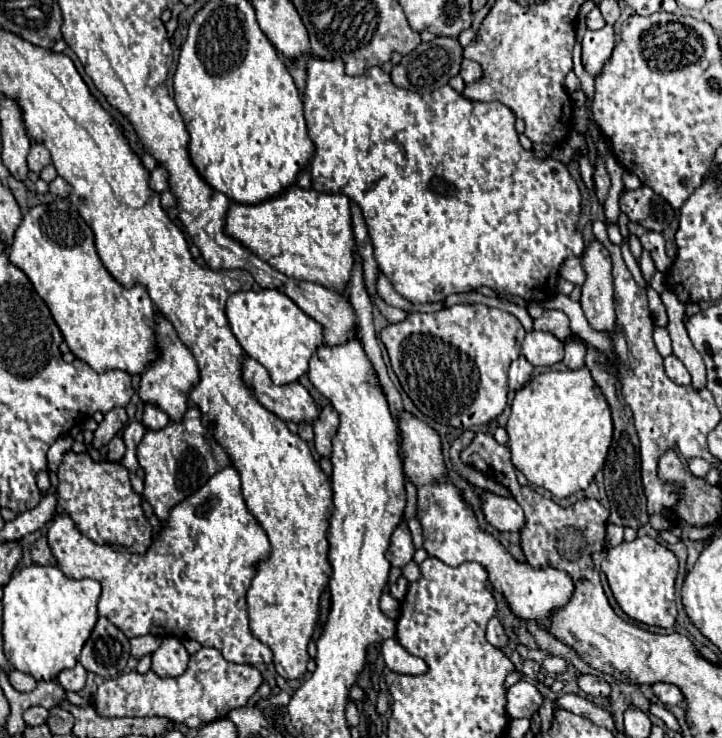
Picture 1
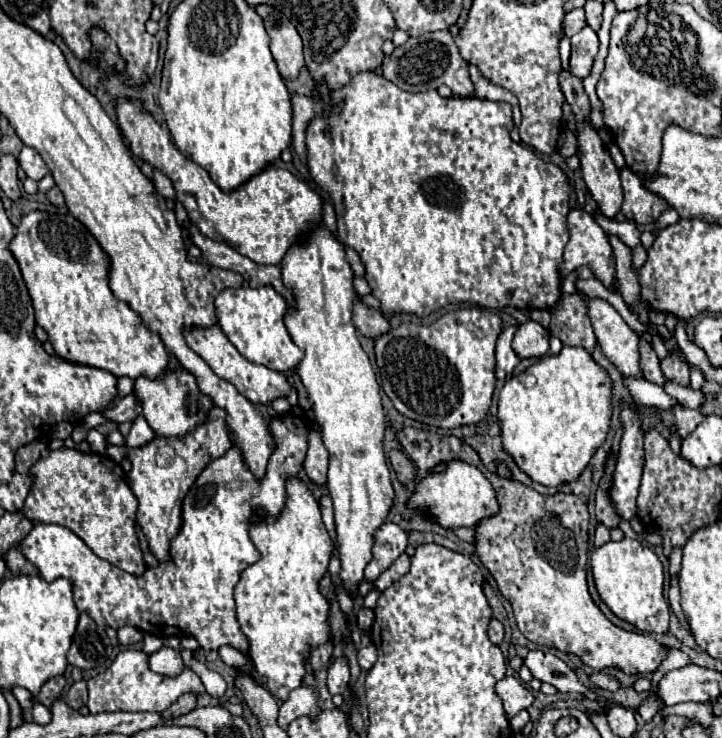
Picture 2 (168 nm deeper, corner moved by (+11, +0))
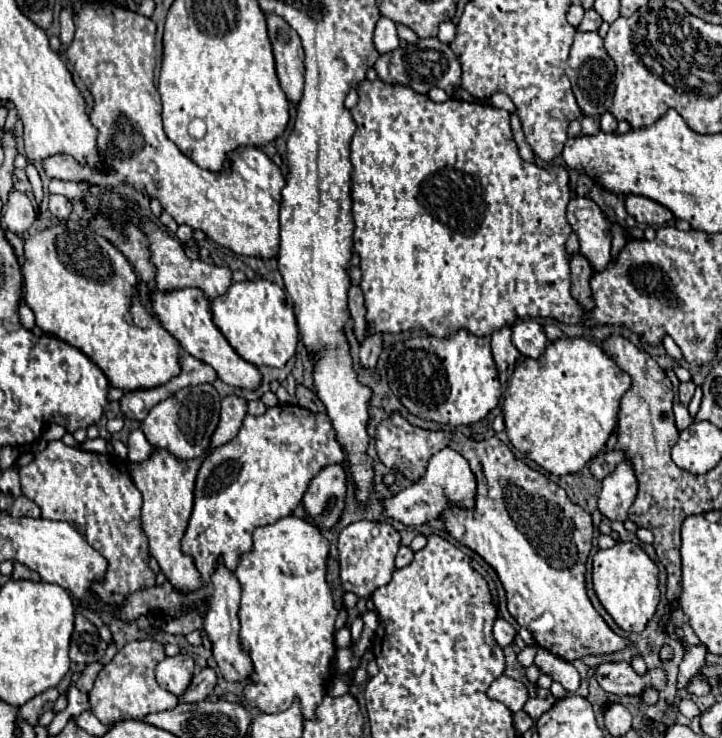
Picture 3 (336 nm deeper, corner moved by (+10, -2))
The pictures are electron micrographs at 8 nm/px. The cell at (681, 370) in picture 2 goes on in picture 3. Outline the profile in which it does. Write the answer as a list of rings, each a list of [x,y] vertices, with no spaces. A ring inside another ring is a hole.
[[[689,380],[689,382],[681,382],[679,386],[679,398],[681,398],[681,404],[687,406],[693,398],[693,392],[695,392],[695,384]]]

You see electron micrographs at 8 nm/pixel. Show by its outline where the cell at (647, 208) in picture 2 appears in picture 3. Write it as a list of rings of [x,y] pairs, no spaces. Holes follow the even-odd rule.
[[[637,194],[625,196],[625,210],[637,222],[645,222],[649,226],[663,226],[669,220],[673,220],[673,214],[665,206],[661,206],[659,202],[653,202],[645,196],[637,196]]]

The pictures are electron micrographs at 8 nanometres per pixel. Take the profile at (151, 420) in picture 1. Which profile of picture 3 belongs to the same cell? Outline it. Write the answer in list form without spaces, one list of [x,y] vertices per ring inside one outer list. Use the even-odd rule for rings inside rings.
[[[137,428],[137,430],[133,430],[129,434],[127,448],[129,448],[129,462],[143,462],[153,452],[153,446],[149,444],[149,440],[145,438],[145,434],[143,434],[141,428]]]

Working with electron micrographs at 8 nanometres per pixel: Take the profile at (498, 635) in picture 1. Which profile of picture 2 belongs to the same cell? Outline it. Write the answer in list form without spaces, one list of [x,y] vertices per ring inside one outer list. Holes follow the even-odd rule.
[[[492,618],[490,628],[488,628],[488,636],[490,636],[490,640],[492,640],[494,644],[500,644],[500,642],[502,642],[502,638],[504,638],[504,626],[502,626],[500,620]]]

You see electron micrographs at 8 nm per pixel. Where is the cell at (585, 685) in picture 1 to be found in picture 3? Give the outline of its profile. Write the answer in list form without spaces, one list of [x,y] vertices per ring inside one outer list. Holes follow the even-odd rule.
[[[599,664],[595,670],[595,678],[605,692],[615,696],[635,696],[641,694],[645,688],[663,688],[665,686],[665,672],[655,668],[645,676],[639,676],[629,664]]]

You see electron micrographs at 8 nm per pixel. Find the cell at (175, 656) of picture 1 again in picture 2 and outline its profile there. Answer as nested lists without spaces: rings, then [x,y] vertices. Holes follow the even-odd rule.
[[[164,646],[162,650],[158,650],[150,656],[150,668],[152,668],[152,672],[156,672],[160,676],[174,678],[184,670],[184,664],[182,664],[182,658],[176,650]]]

